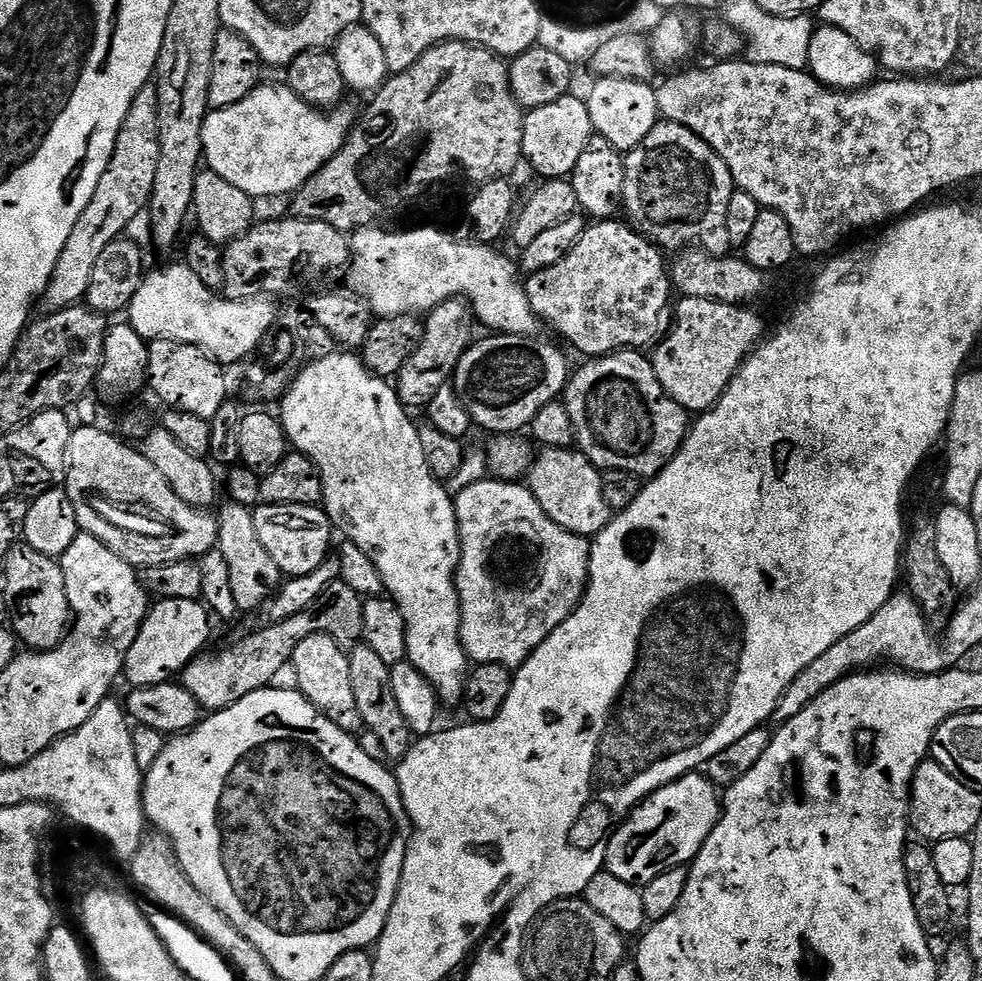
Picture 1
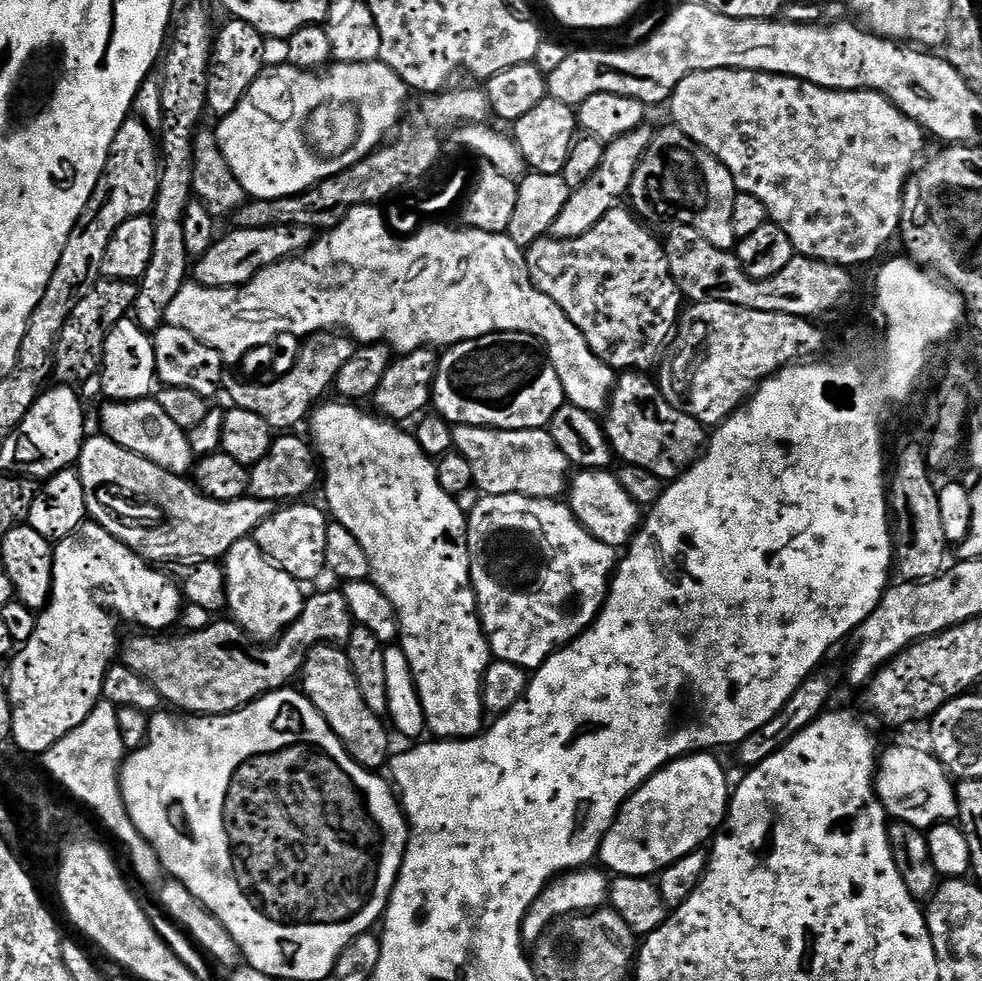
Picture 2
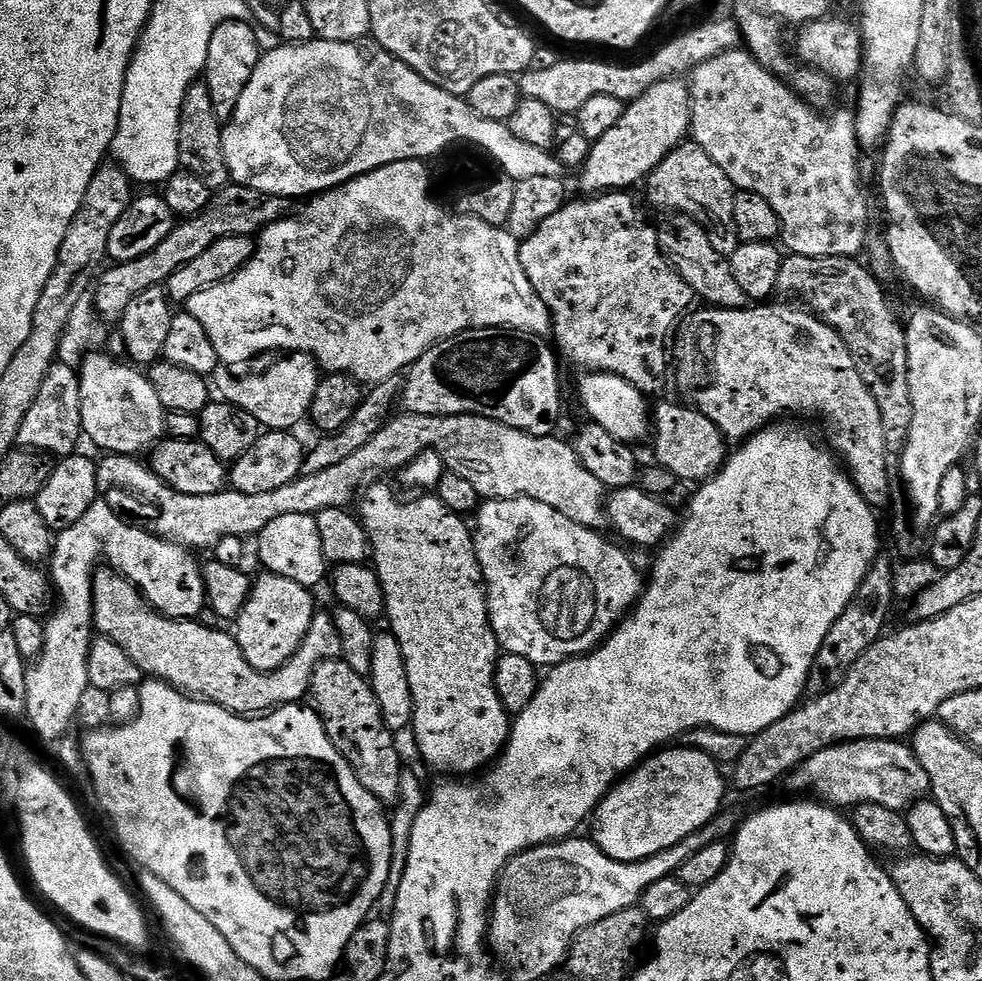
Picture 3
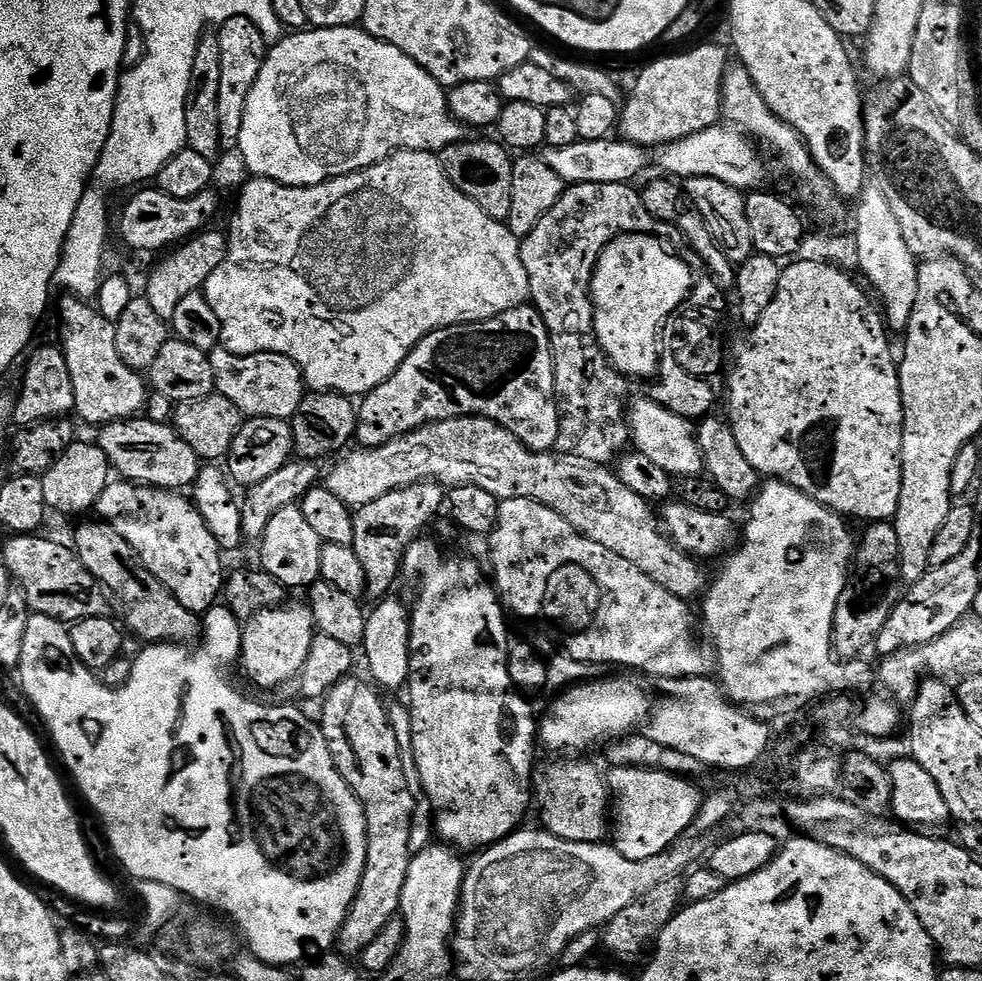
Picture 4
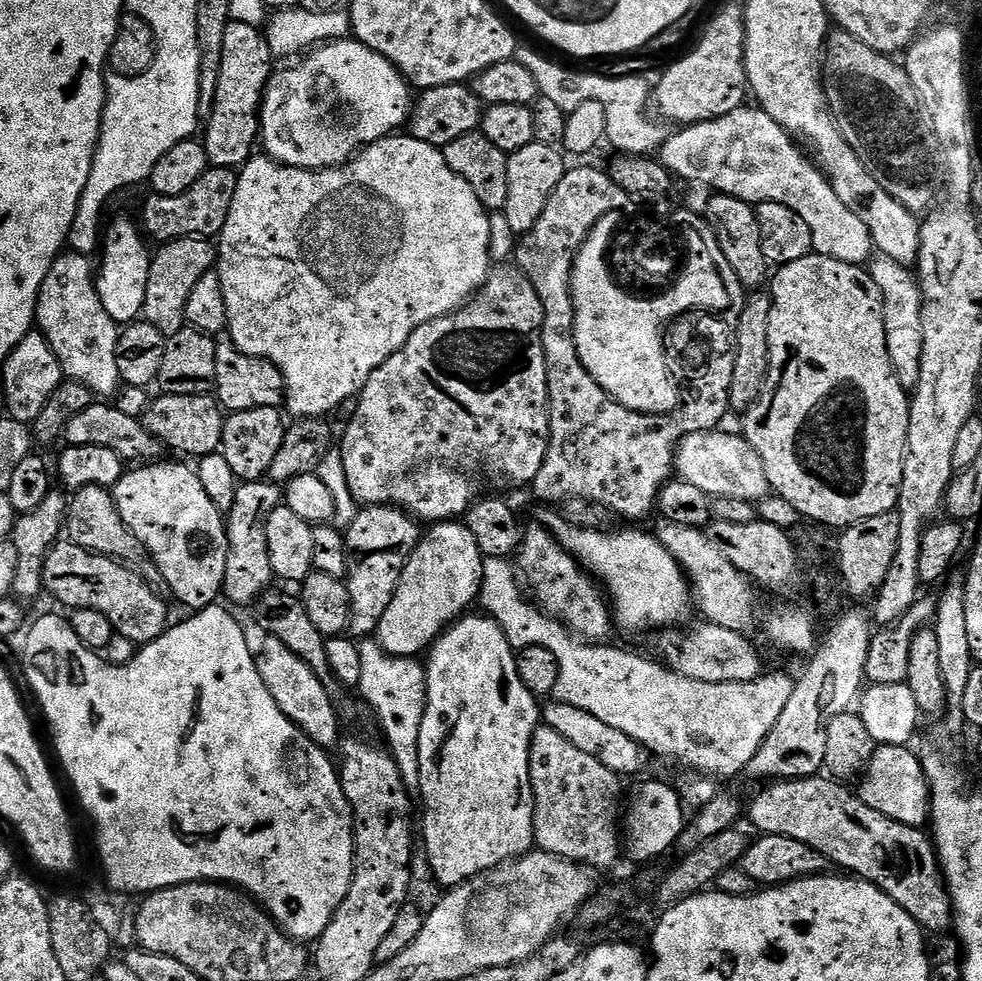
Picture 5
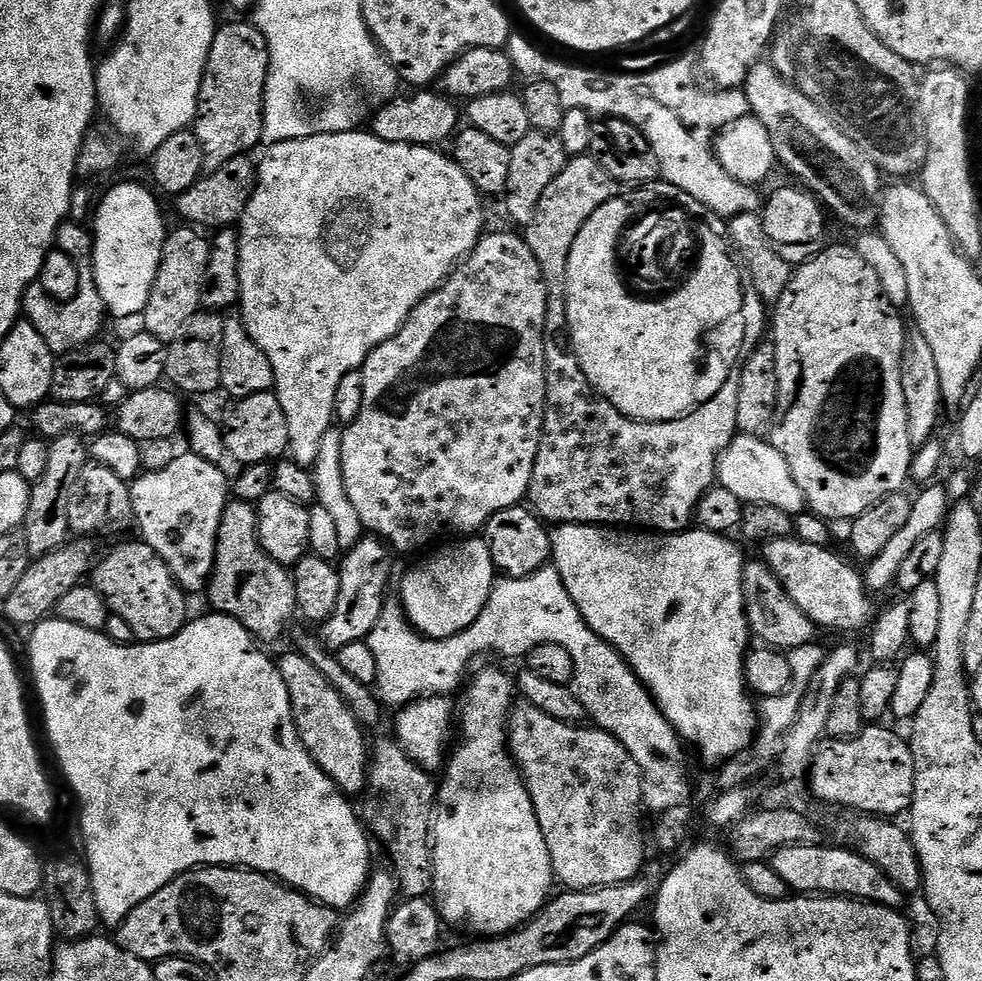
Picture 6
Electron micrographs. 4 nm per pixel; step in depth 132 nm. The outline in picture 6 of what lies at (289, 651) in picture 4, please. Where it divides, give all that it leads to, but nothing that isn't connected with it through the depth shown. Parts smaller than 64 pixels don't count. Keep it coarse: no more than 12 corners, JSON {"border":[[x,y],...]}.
{"border":[[299,651],[279,657],[304,749],[345,796],[370,768],[365,729]]}

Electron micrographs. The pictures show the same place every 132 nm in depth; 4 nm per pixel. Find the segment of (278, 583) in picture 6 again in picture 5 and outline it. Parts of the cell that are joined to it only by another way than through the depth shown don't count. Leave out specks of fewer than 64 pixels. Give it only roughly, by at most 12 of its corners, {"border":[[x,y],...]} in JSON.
{"border":[[267,479],[236,489],[226,512],[223,595],[255,605],[273,587],[268,515],[282,488]]}

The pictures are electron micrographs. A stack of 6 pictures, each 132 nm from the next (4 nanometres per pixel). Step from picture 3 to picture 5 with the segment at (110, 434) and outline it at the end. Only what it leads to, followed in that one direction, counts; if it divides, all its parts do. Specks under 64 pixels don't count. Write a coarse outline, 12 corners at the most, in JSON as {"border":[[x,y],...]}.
{"border":[[57,256],[35,327],[67,379],[97,397],[122,384],[121,329],[89,257]]}

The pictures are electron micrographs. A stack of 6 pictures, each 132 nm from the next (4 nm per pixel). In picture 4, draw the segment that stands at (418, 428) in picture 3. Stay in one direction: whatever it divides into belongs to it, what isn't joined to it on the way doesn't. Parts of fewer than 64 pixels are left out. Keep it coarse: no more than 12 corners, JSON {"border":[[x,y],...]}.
{"border":[[481,416],[349,451],[338,502],[435,480],[530,498],[679,600],[703,567],[603,463]]}

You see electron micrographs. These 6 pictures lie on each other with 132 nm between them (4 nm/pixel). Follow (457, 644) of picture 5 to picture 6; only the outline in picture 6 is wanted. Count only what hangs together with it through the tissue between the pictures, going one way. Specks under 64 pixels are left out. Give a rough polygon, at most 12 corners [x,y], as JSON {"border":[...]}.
{"border":[[484,668],[438,784],[432,892],[480,938],[554,877],[508,747],[514,684]]}

